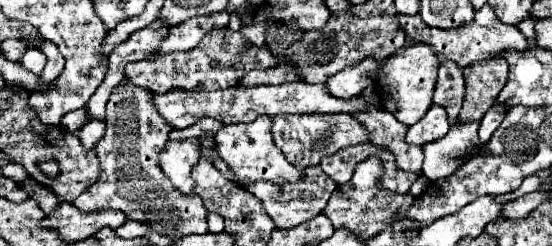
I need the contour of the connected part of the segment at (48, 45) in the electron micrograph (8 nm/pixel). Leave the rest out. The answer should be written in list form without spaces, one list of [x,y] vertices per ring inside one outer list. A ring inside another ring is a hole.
[[[43,40],[40,45],[40,50],[47,57],[46,66],[40,74],[40,84],[48,84],[52,80],[56,80],[62,74],[62,66],[64,66],[64,58],[62,54],[58,54],[58,48],[48,40]]]

